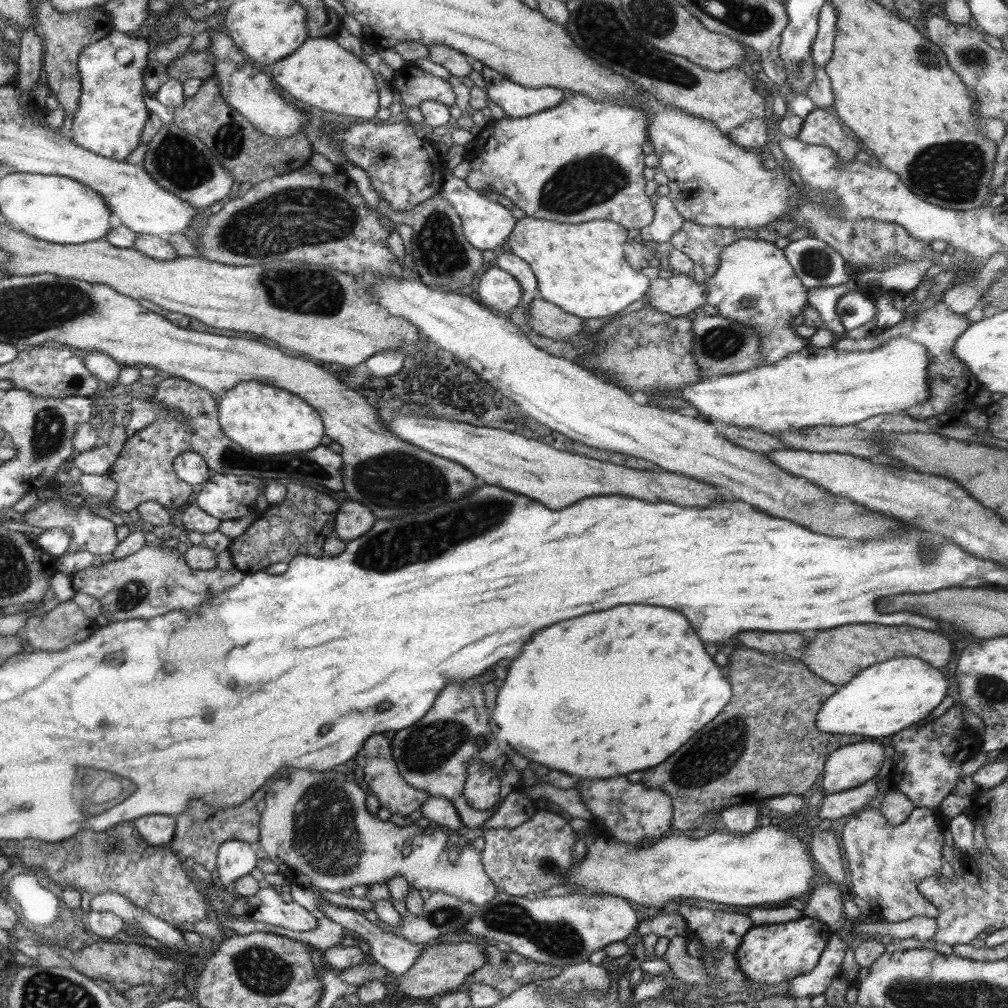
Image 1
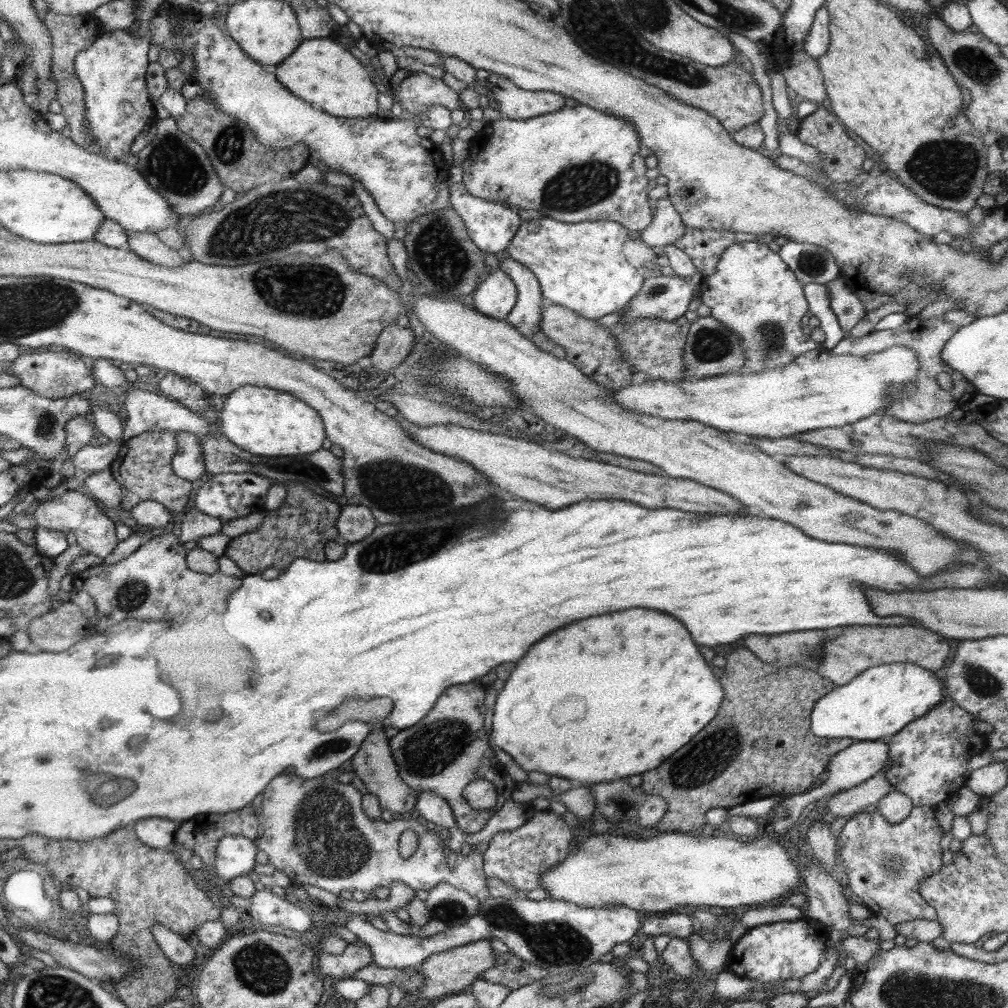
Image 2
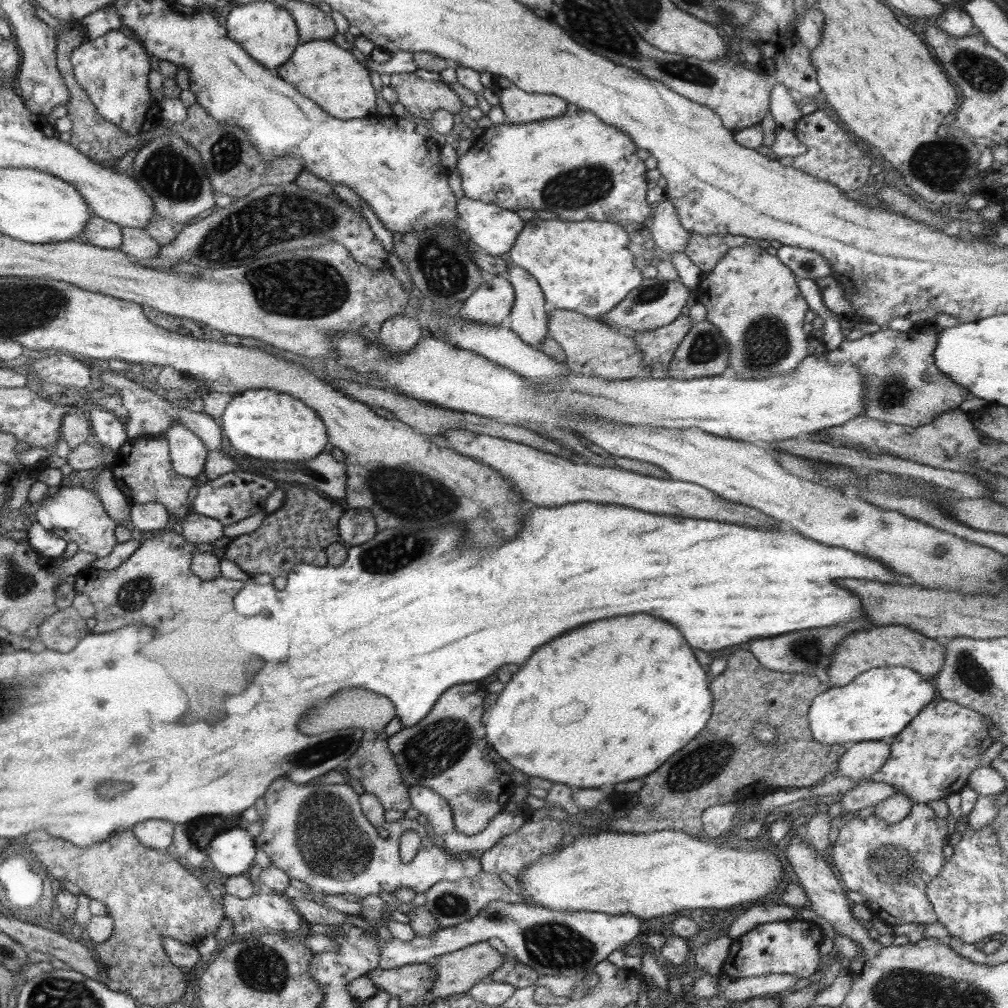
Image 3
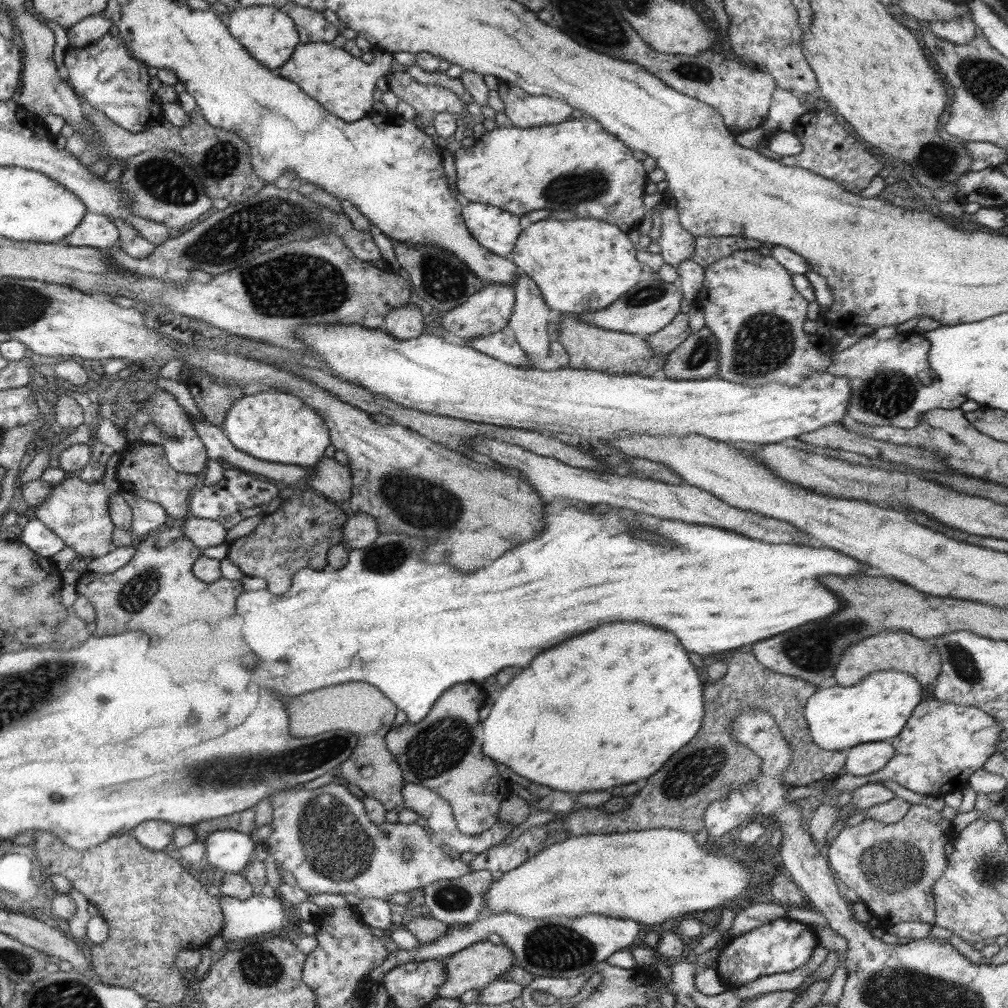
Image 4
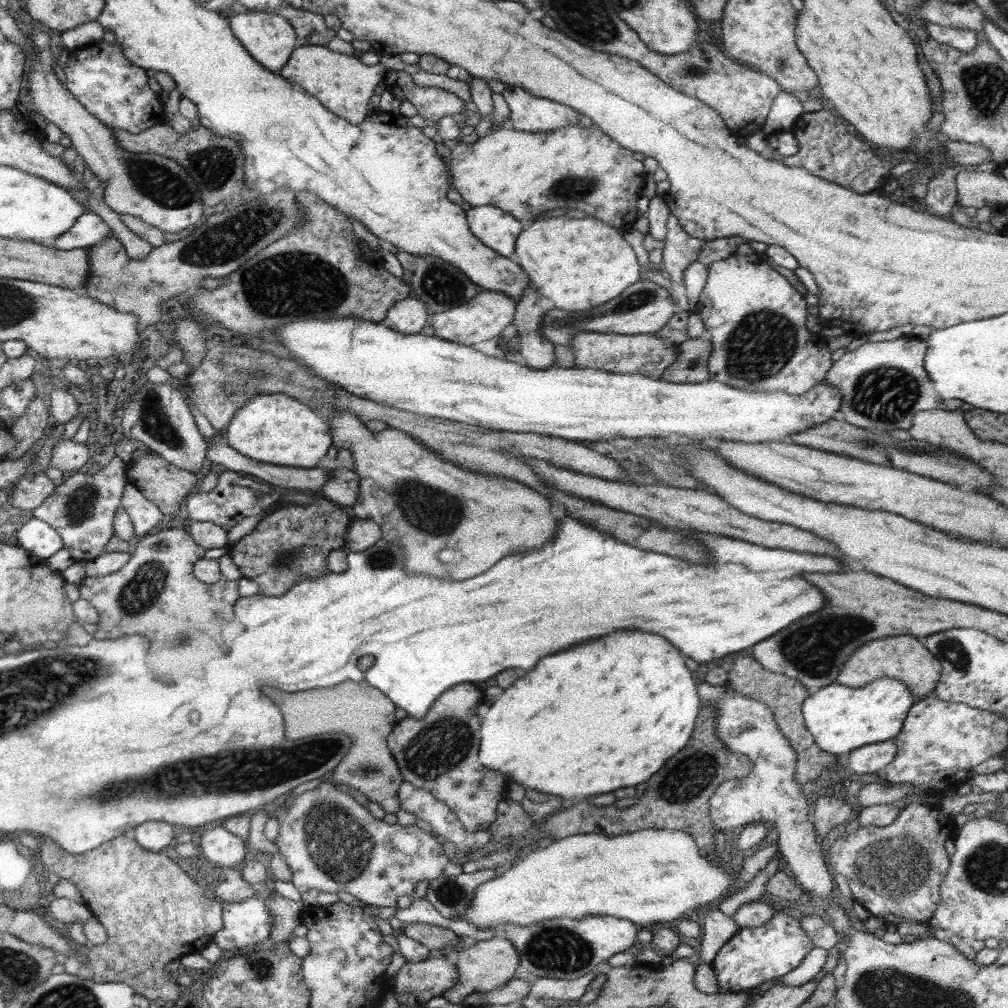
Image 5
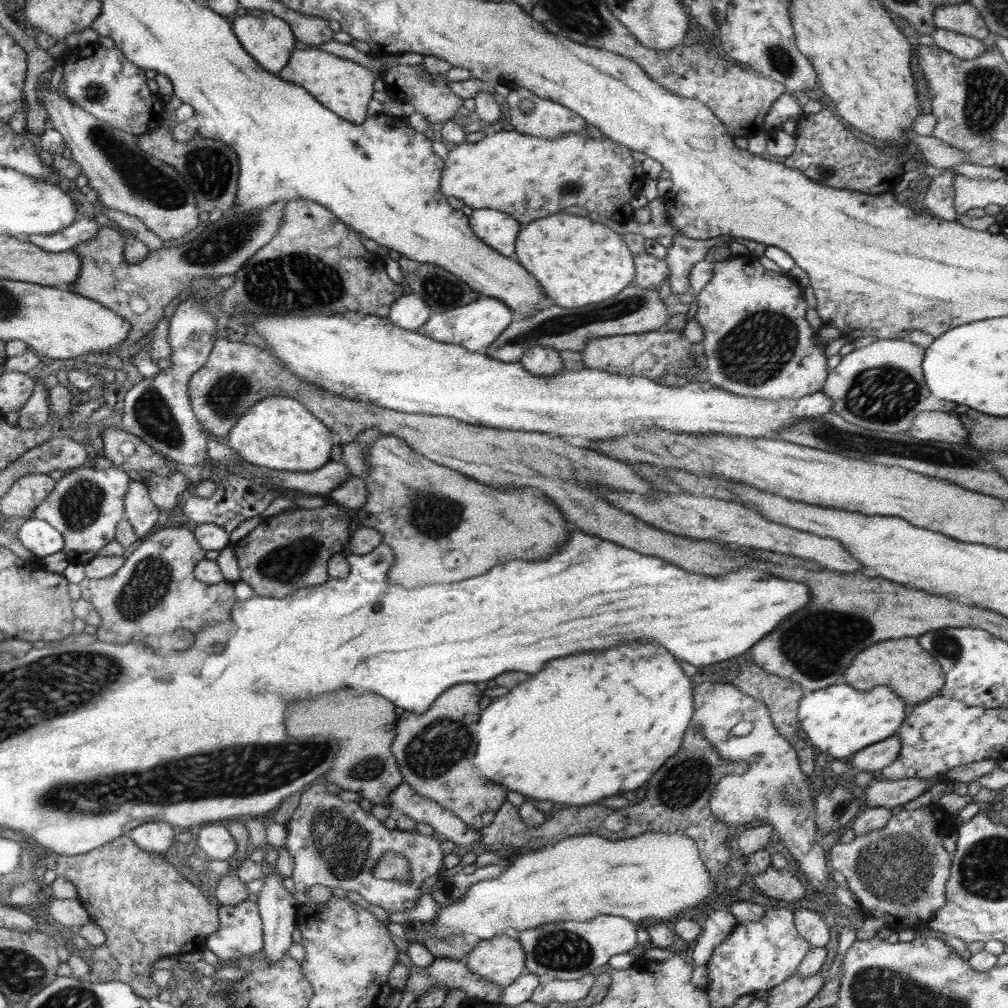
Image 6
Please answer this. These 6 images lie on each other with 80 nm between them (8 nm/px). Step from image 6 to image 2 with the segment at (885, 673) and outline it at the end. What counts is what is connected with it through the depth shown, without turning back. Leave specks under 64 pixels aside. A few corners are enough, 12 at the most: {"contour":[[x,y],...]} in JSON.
{"contour":[[920,626],[829,631],[818,674],[836,687],[911,662],[940,674],[947,639]]}

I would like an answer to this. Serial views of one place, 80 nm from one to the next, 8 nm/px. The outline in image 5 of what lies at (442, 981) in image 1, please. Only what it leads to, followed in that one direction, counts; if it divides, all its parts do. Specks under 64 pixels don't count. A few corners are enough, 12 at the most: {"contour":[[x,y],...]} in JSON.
{"contour":[[504,937],[470,942],[452,958],[459,977],[442,996],[458,1007],[516,974]]}

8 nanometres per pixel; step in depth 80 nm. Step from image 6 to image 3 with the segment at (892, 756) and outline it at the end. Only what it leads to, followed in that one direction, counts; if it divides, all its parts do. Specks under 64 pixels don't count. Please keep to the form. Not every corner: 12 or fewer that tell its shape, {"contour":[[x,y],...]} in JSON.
{"contour":[[888,741],[851,744],[835,775],[868,780],[890,753]]}

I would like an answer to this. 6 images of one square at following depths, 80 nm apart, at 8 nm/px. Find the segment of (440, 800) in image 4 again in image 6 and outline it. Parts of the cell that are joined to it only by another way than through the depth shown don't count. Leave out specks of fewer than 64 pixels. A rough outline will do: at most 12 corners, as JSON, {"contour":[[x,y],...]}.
{"contour":[[400,784],[392,810],[425,822],[460,848],[480,843],[479,832],[436,802]]}

